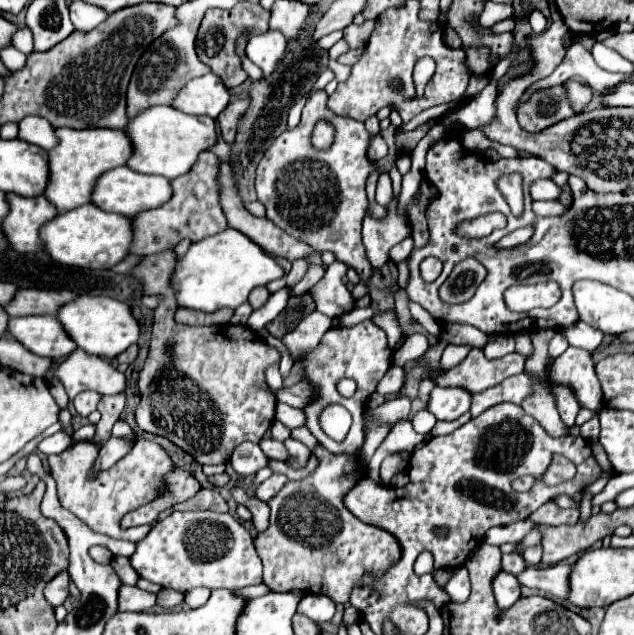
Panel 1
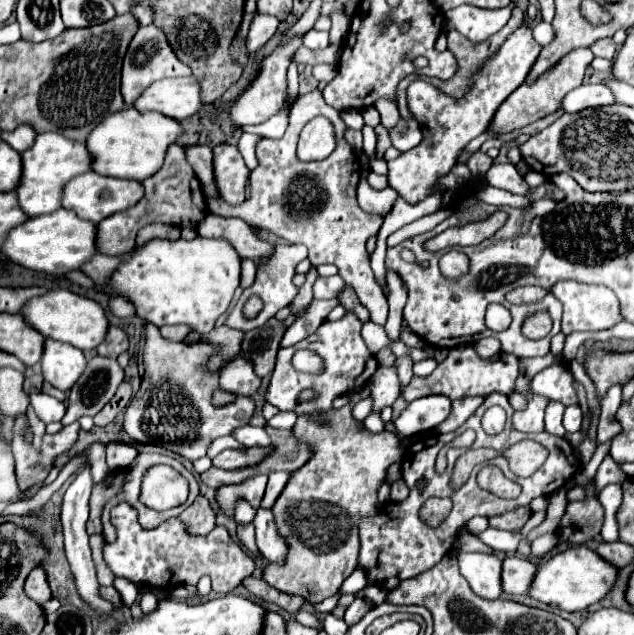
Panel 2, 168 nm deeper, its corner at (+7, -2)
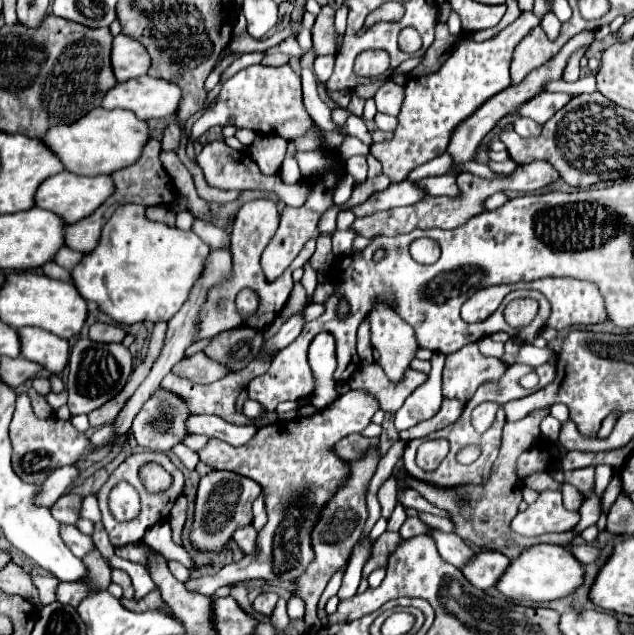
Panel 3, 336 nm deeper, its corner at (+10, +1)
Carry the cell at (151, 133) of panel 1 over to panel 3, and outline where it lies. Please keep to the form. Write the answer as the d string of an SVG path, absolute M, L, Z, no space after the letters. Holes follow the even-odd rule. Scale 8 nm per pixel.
M102 107L92 109L86 117L74 121L74 125L52 125L46 131L42 143L62 161L66 171L76 175L110 175L126 165L132 165L140 153L144 143L148 141L148 125L138 119L134 113L124 109L106 111Z

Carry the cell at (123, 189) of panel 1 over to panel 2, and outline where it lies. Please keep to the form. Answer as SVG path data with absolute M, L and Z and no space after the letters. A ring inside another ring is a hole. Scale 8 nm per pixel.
M85 172L67 182L63 190L63 208L77 212L79 218L99 224L101 220L105 220L105 216L111 216L113 212L121 212L137 204L143 194L145 192L137 180L121 180L121 178L99 176L97 172Z

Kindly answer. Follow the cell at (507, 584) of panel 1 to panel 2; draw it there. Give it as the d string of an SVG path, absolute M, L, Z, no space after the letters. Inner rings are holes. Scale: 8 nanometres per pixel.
M459 552L459 568L471 590L487 600L501 596L501 558L489 554Z

